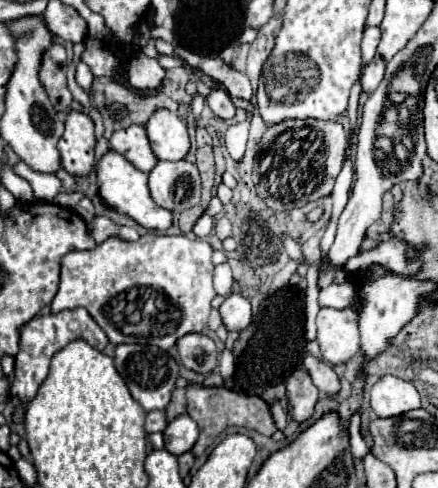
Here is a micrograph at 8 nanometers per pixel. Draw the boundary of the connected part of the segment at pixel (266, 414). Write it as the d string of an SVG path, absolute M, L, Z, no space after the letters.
M189 382L187 384L187 412L199 426L199 440L191 450L195 458L201 456L203 450L207 446L211 446L213 440L231 426L253 428L261 434L275 434L277 432L269 404L265 400L261 400L259 396L239 394L239 392L233 392L233 390L223 388L223 386L221 388L207 388L207 386L197 386L195 382Z

